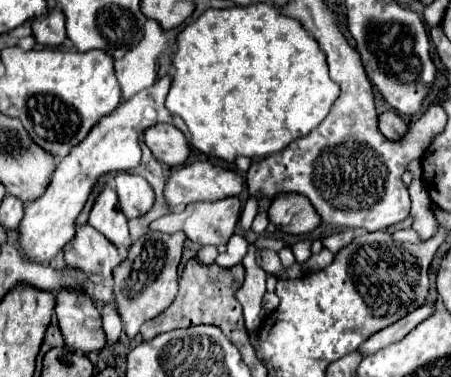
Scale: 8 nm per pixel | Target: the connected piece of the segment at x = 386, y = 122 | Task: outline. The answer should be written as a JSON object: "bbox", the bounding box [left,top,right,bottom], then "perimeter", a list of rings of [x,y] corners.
{"bbox":[378,111,408,141],"perimeter":[[[386,111],[386,113],[382,113],[380,119],[378,119],[378,129],[380,129],[380,133],[386,135],[390,141],[400,141],[400,139],[406,135],[408,125],[404,123],[404,119],[402,119],[398,113]]]}

